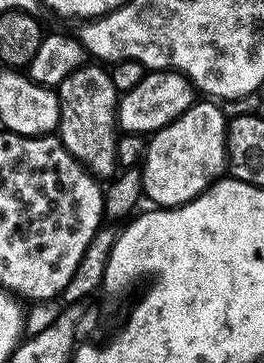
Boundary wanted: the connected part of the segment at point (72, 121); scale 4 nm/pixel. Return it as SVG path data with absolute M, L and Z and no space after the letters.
M85 65L78 68L58 88L60 96L60 126L58 138L64 148L80 163L83 163L97 179L108 181L117 174L116 141L116 104L118 92L112 72L104 65Z

